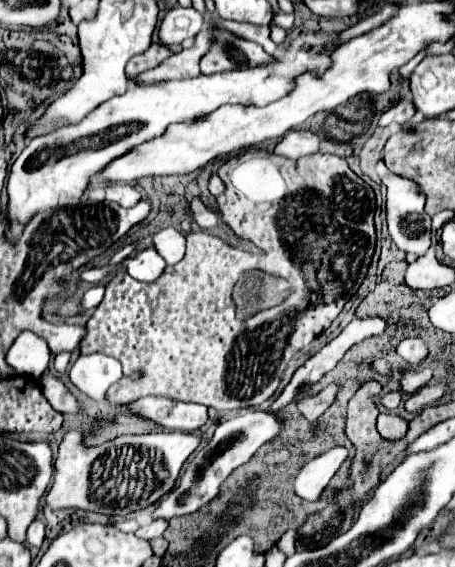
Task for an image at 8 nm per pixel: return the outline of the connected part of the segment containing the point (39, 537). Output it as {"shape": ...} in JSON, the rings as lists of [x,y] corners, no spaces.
{"shape":[[[35,519],[27,529],[27,543],[33,547],[41,547],[43,539],[45,539],[45,523]]]}

